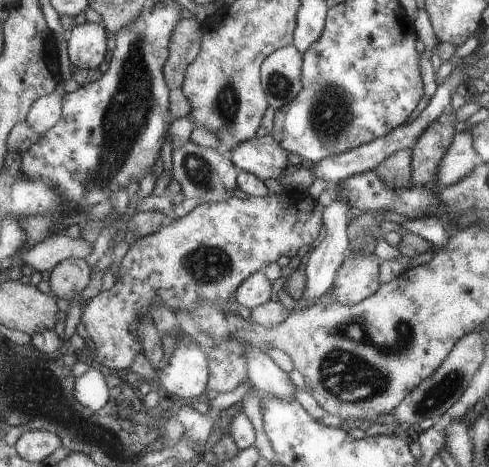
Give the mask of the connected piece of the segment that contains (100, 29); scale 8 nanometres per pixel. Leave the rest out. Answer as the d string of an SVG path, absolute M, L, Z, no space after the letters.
M86 22L68 34L72 62L81 69L99 69L109 57L109 30L104 23Z

